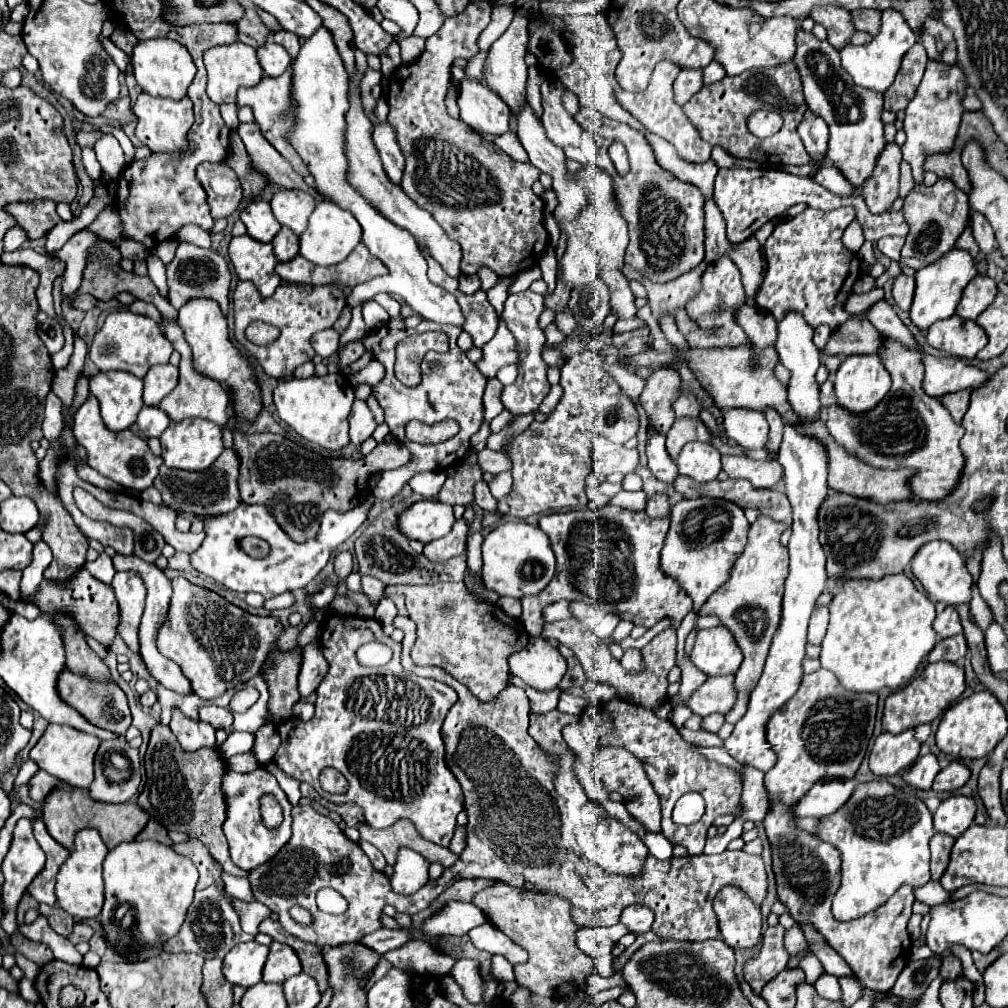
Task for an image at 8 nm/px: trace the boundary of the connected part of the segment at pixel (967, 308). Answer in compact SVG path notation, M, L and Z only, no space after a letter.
M977 275L963 289L963 295L961 295L961 301L957 305L955 315L963 317L963 319L977 319L977 315L993 303L995 293L997 293L995 281L987 275Z

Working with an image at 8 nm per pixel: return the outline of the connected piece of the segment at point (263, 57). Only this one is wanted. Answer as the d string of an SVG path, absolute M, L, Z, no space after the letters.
M267 41L261 47L257 47L257 59L269 77L281 75L291 65L291 57L287 55L287 51L273 41Z

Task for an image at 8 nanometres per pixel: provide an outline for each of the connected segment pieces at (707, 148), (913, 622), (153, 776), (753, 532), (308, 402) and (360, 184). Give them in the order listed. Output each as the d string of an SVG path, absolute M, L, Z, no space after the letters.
M611 51L611 65L607 67L607 73L611 75L611 85L615 89L615 97L617 101L633 115L637 117L649 131L657 133L659 137L667 139L675 149L677 149L677 155L685 161L691 161L691 163L703 163L703 161L709 161L711 157L712 146L701 139L699 131L695 129L695 125L685 117L685 113L681 111L681 107L673 101L673 81L679 73L679 67L673 65L673 61L659 61L655 65L655 71L651 75L651 81L649 81L649 87L641 93L627 93L623 91L619 85L617 85L617 79L613 77L613 71L619 63L619 51Z
M887 575L883 579L849 579L843 583L843 591L839 591L831 605L831 619L827 627L827 635L821 643L821 667L833 671L841 685L849 691L859 693L877 693L881 689L897 691L909 683L915 675L921 659L929 655L935 647L937 637L933 631L935 619L935 603L921 593L915 583L907 575Z
M158 724L151 733L145 753L145 771L147 781L141 795L137 797L141 809L145 809L151 819L159 821L169 831L183 831L187 835L199 837L207 845L211 855L223 865L225 873L247 879L249 873L237 869L231 863L227 839L221 829L227 817L227 801L221 793L221 781L223 773L227 773L227 765L219 749L203 747L189 753L179 745L169 726Z
M761 515L749 529L749 541L745 545L745 551L737 557L729 579L709 595L705 605L701 605L699 615L715 615L719 617L725 627L735 635L739 649L743 651L743 663L739 671L735 673L735 689L737 689L737 705L725 715L727 723L737 723L747 709L749 693L753 691L753 685L759 681L765 657L769 651L769 645L773 641L773 633L777 631L777 625L781 623L781 593L783 583L789 573L789 557L787 547L779 543L781 533L785 531L785 525L779 521L773 521L771 517Z
M329 373L325 377L309 379L287 379L277 385L273 401L277 405L279 417L295 429L303 439L313 441L325 449L343 449L349 445L349 425L347 417L353 403L353 385L347 377L339 373Z
M355 69L349 75L349 113L345 115L347 121L347 129L345 129L345 151L347 151L347 161L349 161L349 183L371 203L377 205L377 211L389 219L391 223L397 223L401 229L409 231L419 249L427 251L441 267L447 275L451 277L459 277L459 263L461 263L461 247L457 245L457 241L449 239L447 233L441 229L441 225L433 219L433 215L421 207L417 207L417 203L413 199L409 199L405 195L405 191L399 185L393 185L389 181L389 177L385 175L383 167L381 167L381 159L377 157L377 147L373 145L373 125L367 119L365 111L363 111L363 101L361 101L361 79L363 73L359 69Z

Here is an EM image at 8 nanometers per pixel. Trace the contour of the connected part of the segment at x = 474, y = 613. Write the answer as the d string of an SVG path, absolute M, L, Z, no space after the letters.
M465 583L395 585L385 587L385 593L405 595L409 617L417 625L417 641L411 651L411 659L417 665L437 665L449 671L481 701L493 701L509 685L507 659L529 643L529 633L521 629L519 619L501 613L495 603L479 601L467 591Z

